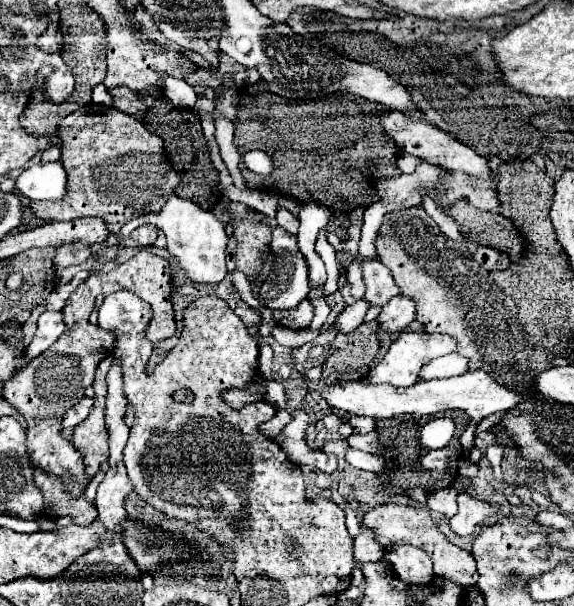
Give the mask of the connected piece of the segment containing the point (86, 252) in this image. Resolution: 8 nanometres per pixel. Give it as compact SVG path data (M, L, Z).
M80 241L62 245L55 250L52 263L56 268L66 268L70 265L78 265L87 260L93 251L90 245L84 245Z

